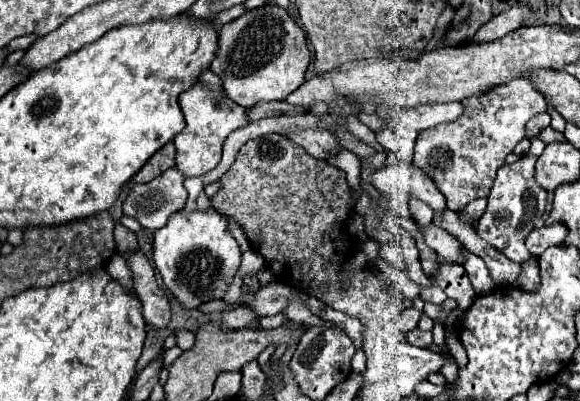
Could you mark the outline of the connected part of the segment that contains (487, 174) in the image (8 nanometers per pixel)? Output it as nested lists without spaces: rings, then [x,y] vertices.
[[[514,79],[488,95],[464,99],[464,115],[456,123],[436,125],[418,133],[414,147],[414,165],[428,173],[448,201],[450,211],[462,211],[472,199],[488,197],[498,169],[506,155],[524,139],[524,127],[530,117],[546,111],[544,95],[530,79]]]

